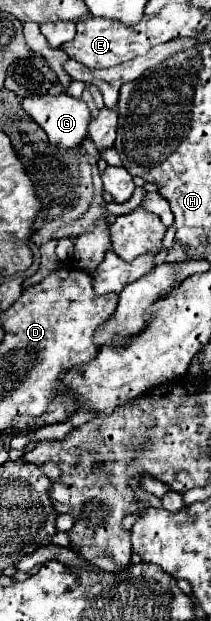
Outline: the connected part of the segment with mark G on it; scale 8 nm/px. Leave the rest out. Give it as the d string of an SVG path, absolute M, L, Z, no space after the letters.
M36 95L20 101L22 109L46 131L52 145L78 147L88 135L90 111L82 99L62 95Z

